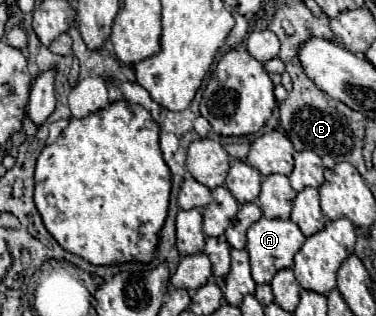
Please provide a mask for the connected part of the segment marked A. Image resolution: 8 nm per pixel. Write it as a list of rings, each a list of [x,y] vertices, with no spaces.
[[[261,217],[247,231],[247,253],[251,255],[251,275],[255,283],[271,283],[277,271],[293,267],[293,255],[301,249],[305,235],[293,221]]]

